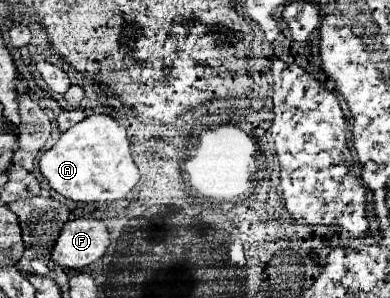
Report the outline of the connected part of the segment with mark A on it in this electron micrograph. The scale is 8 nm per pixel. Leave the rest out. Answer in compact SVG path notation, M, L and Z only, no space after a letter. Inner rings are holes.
M107 114L87 116L63 132L57 144L41 156L39 168L55 192L75 202L113 202L125 198L139 182L127 132Z

